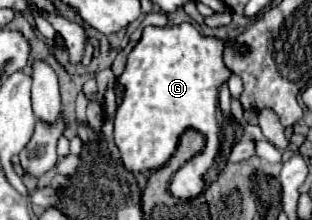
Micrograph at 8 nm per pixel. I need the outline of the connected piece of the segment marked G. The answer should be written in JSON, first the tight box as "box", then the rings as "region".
{"box":[118,23,232,199],"region":[[[192,23],[152,29],[158,31],[144,31],[142,39],[128,55],[124,73],[118,77],[124,85],[122,103],[118,107],[118,149],[128,171],[144,173],[168,163],[184,129],[200,131],[206,139],[204,151],[188,159],[170,181],[172,195],[190,199],[202,193],[202,175],[208,171],[220,149],[218,95],[220,87],[232,75],[222,59],[224,45],[230,39],[208,37]]]}

